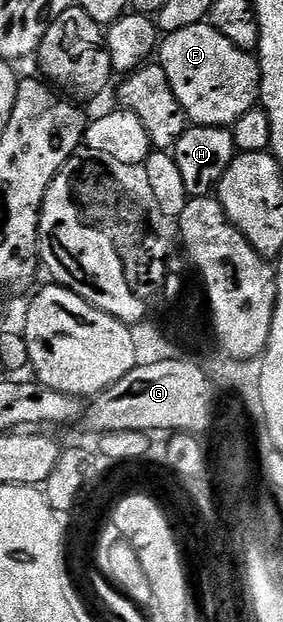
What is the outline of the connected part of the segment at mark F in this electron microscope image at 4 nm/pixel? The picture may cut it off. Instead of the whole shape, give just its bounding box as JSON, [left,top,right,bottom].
[158,23,260,128]

